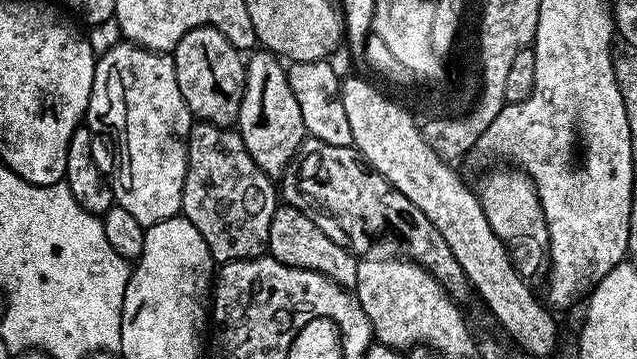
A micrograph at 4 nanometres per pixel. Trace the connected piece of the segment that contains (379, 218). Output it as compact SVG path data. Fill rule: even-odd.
M311 136L305 137L300 150L284 169L278 190L287 205L310 216L310 220L314 220L314 224L318 224L318 228L334 240L334 244L342 244L342 248L351 254L363 255L368 238L376 238L392 230L396 246L400 249L397 251L408 261L416 262L430 272L449 294L459 296L463 290L469 289L462 265L458 264L449 245L425 213L365 162L353 145L326 144Z

